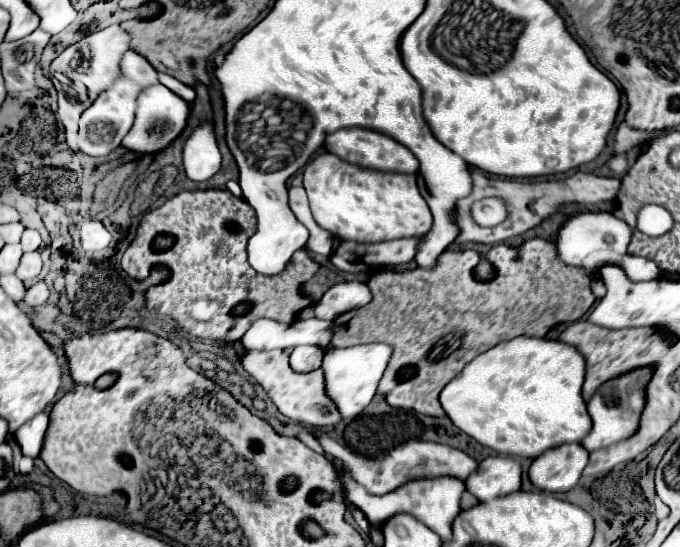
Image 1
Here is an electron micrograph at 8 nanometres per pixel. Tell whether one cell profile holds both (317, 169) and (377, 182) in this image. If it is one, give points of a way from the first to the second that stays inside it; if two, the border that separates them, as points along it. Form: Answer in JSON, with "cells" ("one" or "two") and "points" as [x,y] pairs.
{"cells":"one","points":[[318,166]]}

